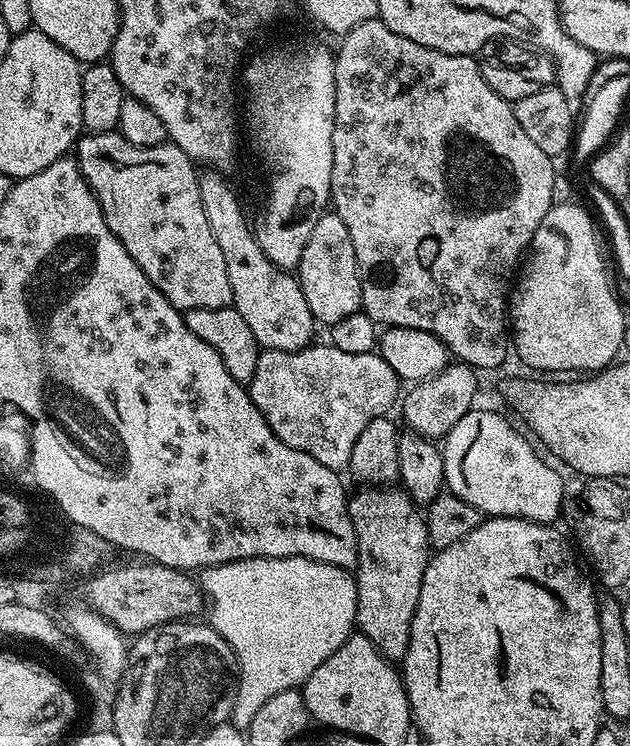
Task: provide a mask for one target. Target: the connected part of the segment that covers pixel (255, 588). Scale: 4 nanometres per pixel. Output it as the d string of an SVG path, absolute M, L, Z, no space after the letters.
M261 556L258 558L246 558L238 562L216 564L212 568L203 569L199 573L198 583L206 597L207 607L209 609L212 607L211 631L218 633L232 647L236 655L238 679L236 682L236 697L234 698L230 723L235 728L241 730L246 730L250 726L250 722L254 722L254 714L258 714L258 709L266 703L266 698L274 698L274 694L282 694L282 690L300 688L304 681L310 678L310 674L314 674L314 670L318 670L318 666L322 666L322 662L326 662L326 658L330 658L330 654L334 654L345 644L349 636L353 635L354 629L356 628L355 579L345 569L323 564L317 560L307 560L301 556L270 558L269 560Z

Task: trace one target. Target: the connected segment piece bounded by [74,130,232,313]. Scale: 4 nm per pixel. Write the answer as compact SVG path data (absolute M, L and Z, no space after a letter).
M118 130L88 132L76 141L74 158L92 193L98 198L106 226L114 230L114 238L126 246L126 254L142 266L142 274L158 286L160 293L175 308L185 313L190 310L218 310L231 305L230 277L226 274L222 250L210 231L210 222L206 222L198 168L178 145L165 142L158 146L134 146L134 142L126 142Z

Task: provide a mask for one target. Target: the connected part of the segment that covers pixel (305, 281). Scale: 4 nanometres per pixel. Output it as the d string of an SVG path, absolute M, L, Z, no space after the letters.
M328 210L318 218L318 226L314 226L306 250L302 250L298 279L302 294L306 294L306 306L310 306L310 314L317 325L330 326L361 311L362 286L354 242L350 242L350 230L346 230L336 212Z

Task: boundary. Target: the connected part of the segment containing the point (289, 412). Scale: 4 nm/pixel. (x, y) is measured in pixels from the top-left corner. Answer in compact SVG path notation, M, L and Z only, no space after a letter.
M328 342L323 343L313 343L297 352L261 351L258 366L254 369L254 378L251 384L247 385L247 390L252 398L252 404L258 406L270 430L282 442L286 442L286 446L294 450L302 450L310 454L310 458L318 458L322 466L344 470L348 467L354 442L358 442L362 430L379 416L387 417L392 412L390 410L396 395L398 395L397 400L401 395L402 381L376 352L346 354L346 350L333 348Z

